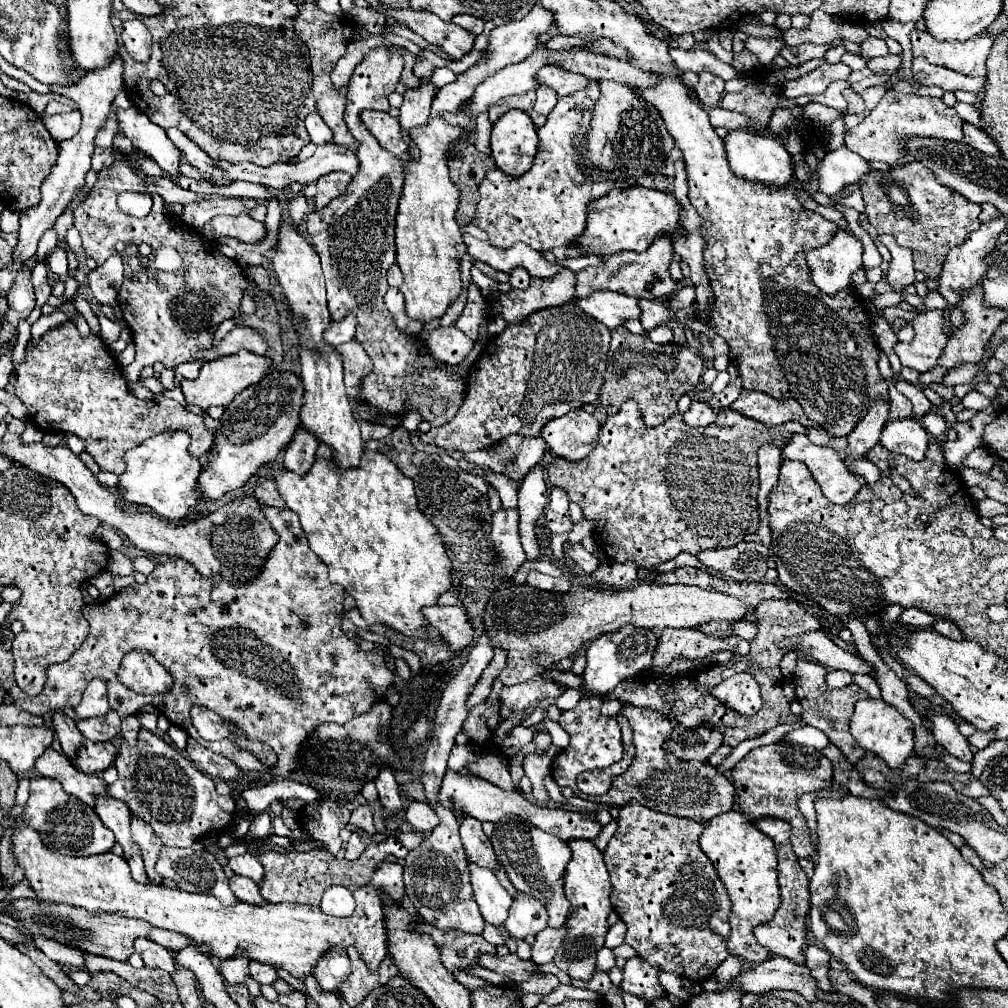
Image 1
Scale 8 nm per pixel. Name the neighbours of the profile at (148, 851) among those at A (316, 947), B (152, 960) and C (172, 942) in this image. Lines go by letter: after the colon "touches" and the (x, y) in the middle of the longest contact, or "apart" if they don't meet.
A: touches (156, 883)
B: apart
C: apart

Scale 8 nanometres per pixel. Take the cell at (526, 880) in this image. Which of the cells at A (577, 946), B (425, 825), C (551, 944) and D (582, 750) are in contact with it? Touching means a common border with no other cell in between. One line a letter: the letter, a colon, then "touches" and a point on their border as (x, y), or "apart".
A: touches (562, 883)
B: apart
C: touches (555, 927)
D: apart

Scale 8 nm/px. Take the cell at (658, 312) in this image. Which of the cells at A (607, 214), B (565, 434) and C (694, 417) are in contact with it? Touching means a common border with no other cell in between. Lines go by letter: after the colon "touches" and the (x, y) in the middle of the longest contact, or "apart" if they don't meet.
A: apart
B: apart
C: apart

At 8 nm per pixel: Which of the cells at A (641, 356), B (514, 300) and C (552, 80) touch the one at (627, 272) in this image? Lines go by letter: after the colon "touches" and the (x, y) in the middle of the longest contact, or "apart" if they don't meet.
A: apart
B: touches (575, 285)
C: apart

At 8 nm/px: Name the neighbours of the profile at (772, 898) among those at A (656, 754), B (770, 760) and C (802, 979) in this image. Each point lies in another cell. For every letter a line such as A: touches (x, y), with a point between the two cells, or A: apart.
A: touches (718, 816)
B: touches (747, 817)
C: touches (756, 963)

